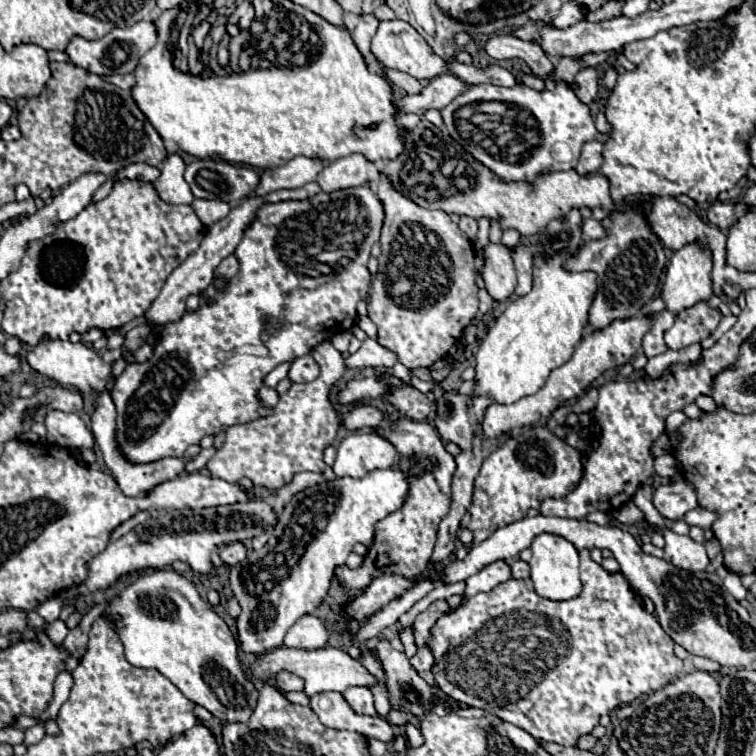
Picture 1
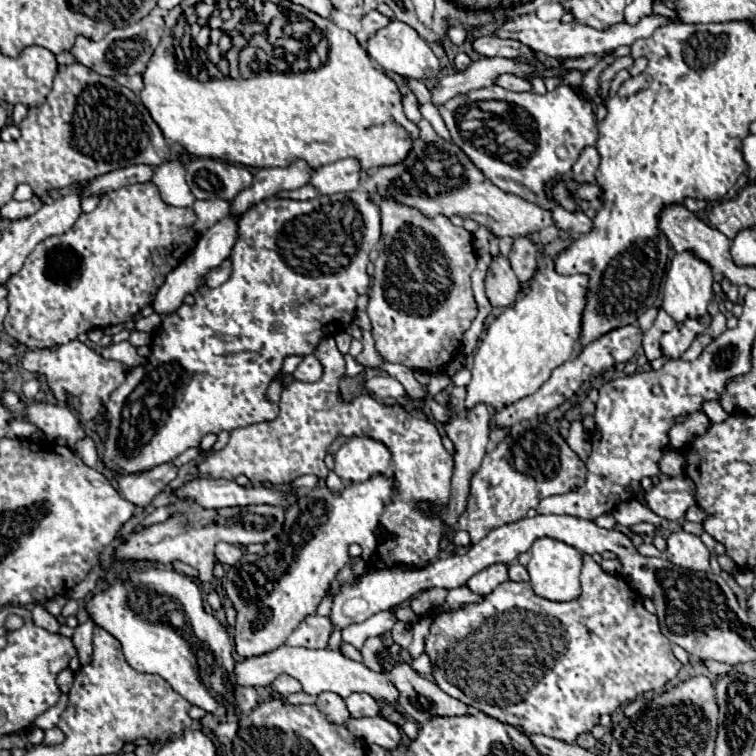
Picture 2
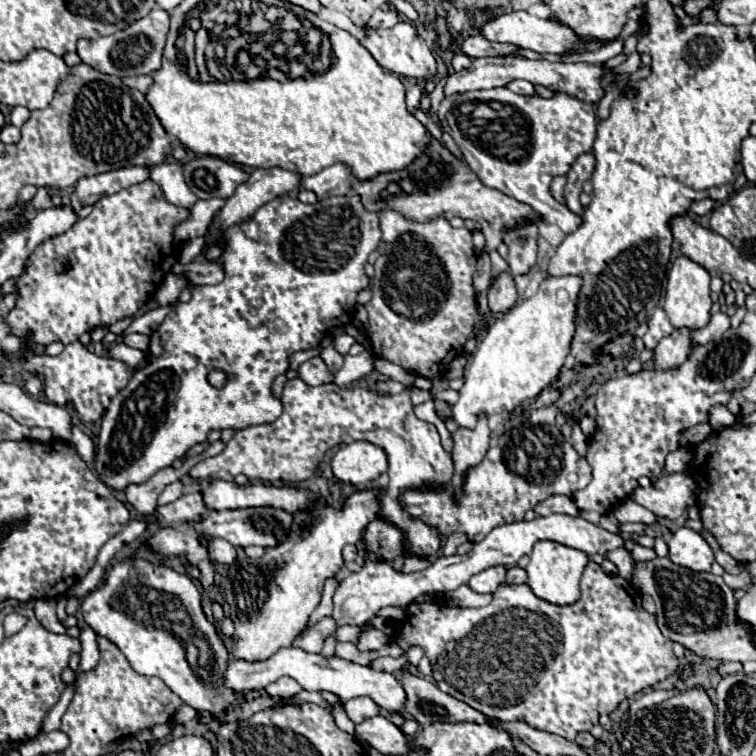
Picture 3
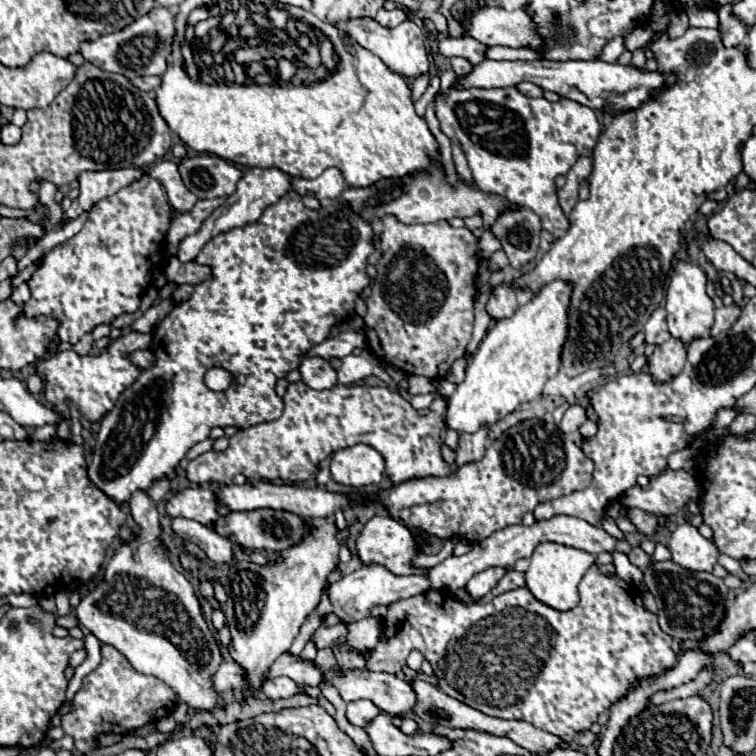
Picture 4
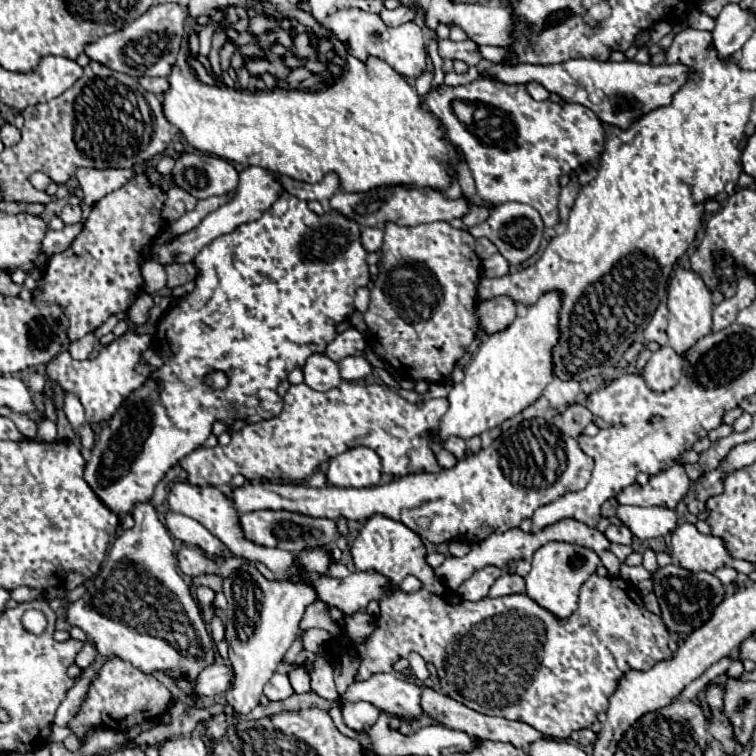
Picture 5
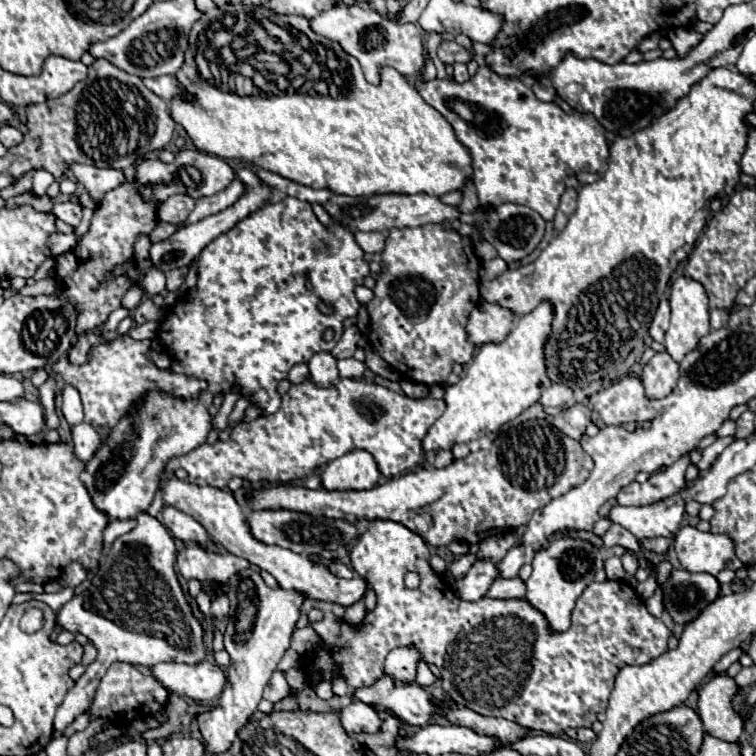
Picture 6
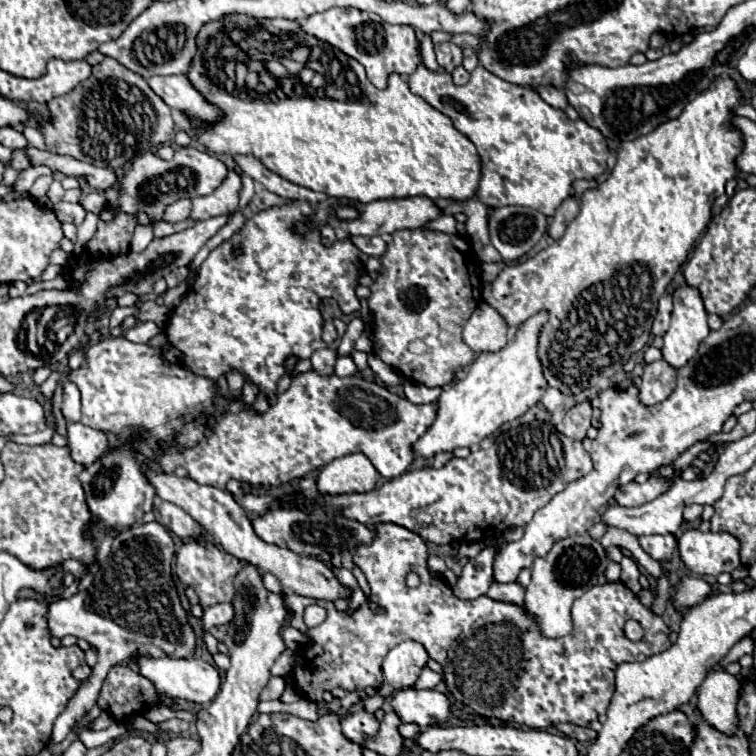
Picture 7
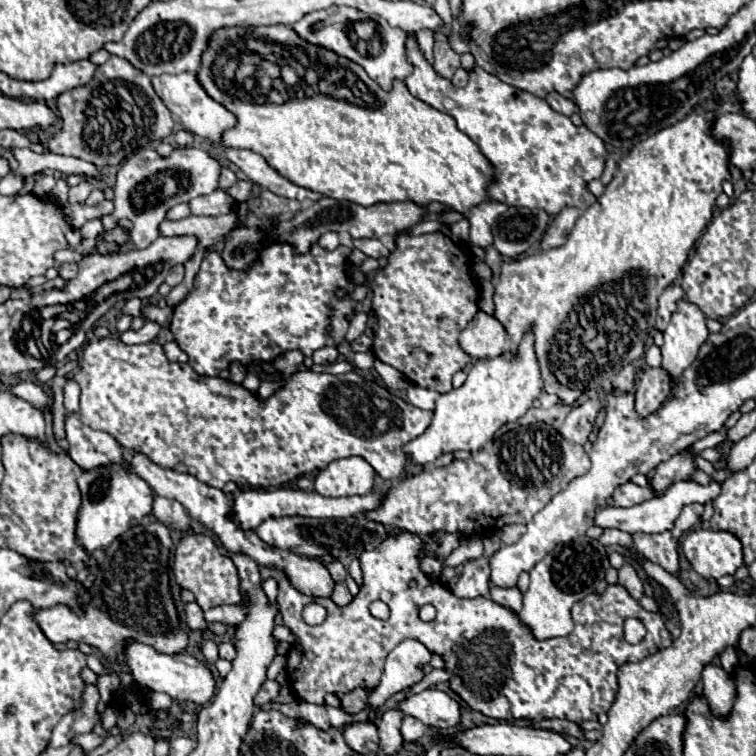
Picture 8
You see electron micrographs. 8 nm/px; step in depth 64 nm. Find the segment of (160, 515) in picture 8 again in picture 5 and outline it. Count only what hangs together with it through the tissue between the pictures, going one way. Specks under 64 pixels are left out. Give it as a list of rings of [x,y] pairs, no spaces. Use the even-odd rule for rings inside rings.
[[[168,510],[164,524],[170,530],[170,534],[174,538],[182,540],[184,544],[194,544],[194,546],[202,548],[208,556],[222,556],[224,554],[224,544],[220,540],[216,540],[216,536],[212,536],[194,518],[188,518],[184,514],[176,514],[176,512]]]

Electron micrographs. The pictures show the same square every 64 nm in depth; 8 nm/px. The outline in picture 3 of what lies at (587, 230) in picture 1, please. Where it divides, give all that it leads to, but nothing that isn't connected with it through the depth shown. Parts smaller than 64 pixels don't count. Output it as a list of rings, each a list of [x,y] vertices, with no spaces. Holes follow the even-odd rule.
[[[490,88],[490,90],[476,90],[476,92],[448,96],[446,104],[442,104],[438,110],[438,118],[444,132],[448,132],[456,140],[456,144],[464,154],[466,164],[480,178],[484,186],[496,188],[506,196],[512,196],[518,202],[528,204],[544,224],[556,224],[566,234],[572,232],[576,224],[580,224],[578,214],[570,212],[564,204],[554,200],[554,196],[550,194],[550,184],[554,176],[566,174],[580,154],[592,152],[592,144],[596,140],[596,126],[598,126],[592,104],[584,104],[582,100],[572,100],[570,96],[564,94],[556,94],[554,98],[546,100],[540,96],[520,96],[508,88]],[[464,100],[476,100],[476,102],[496,100],[502,102],[504,106],[516,108],[524,116],[524,120],[512,120],[512,128],[516,128],[512,130],[512,138],[480,140],[480,144],[476,144],[474,140],[460,140],[460,128],[456,124],[454,110]]]

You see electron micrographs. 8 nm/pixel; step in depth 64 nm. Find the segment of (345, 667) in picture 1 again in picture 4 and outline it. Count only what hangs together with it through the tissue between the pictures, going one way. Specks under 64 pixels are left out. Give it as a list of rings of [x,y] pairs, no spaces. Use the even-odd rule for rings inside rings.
[[[288,652],[284,656],[280,656],[280,660],[276,660],[276,664],[272,664],[272,672],[268,678],[276,678],[276,676],[288,676],[294,682],[302,682],[302,684],[310,684],[310,686],[318,686],[318,682],[322,680],[322,672],[316,670],[312,662],[304,662]],[[222,662],[210,682],[218,694],[226,690],[238,692],[240,688],[244,688],[244,672],[240,672],[240,666],[236,662]],[[334,668],[330,670],[328,680],[340,690],[344,702],[366,698],[374,702],[374,706],[378,706],[382,712],[392,716],[406,716],[416,706],[416,692],[412,684],[400,680],[394,674],[352,670],[340,676],[338,668]]]

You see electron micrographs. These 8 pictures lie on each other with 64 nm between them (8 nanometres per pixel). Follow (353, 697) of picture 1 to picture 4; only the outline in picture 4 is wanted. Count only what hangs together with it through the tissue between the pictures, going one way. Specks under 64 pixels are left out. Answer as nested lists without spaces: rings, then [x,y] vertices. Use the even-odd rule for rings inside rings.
[[[356,700],[356,702],[350,702],[346,708],[348,722],[352,726],[360,726],[360,728],[364,728],[368,722],[372,722],[378,714],[380,714],[380,710],[370,700]]]

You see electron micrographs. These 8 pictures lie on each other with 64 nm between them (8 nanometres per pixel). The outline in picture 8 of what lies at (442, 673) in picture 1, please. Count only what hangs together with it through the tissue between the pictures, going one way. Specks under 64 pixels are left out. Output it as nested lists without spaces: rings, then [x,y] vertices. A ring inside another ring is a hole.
[[[398,532],[398,536],[384,540],[384,544],[380,544],[380,548],[370,550],[370,552],[362,552],[360,564],[362,564],[364,582],[362,582],[362,586],[360,586],[360,592],[358,592],[358,594],[352,598],[352,602],[346,604],[346,606],[336,606],[336,604],[332,602],[332,598],[306,596],[306,594],[302,594],[300,590],[296,590],[296,588],[290,584],[290,580],[288,580],[286,576],[282,576],[282,578],[278,580],[278,608],[280,608],[280,614],[282,614],[282,618],[284,618],[284,626],[290,628],[290,632],[296,636],[296,642],[294,642],[294,646],[290,646],[290,652],[288,652],[288,656],[286,656],[286,664],[288,664],[286,670],[288,670],[288,678],[292,680],[292,682],[290,682],[290,684],[292,684],[292,690],[296,692],[296,696],[298,696],[300,700],[312,702],[312,704],[324,704],[326,692],[352,692],[352,690],[358,688],[358,686],[376,688],[376,684],[380,682],[380,676],[382,676],[382,672],[384,672],[384,660],[386,660],[386,656],[388,656],[388,654],[394,650],[394,646],[398,646],[404,638],[414,638],[414,640],[422,642],[430,652],[438,652],[438,654],[444,656],[444,660],[446,660],[446,670],[448,670],[448,674],[450,674],[450,688],[452,688],[470,708],[478,710],[480,714],[484,714],[484,716],[488,716],[488,718],[496,718],[496,720],[506,720],[506,722],[510,722],[510,720],[514,720],[514,718],[526,718],[526,720],[566,718],[566,720],[570,720],[570,722],[580,724],[580,722],[584,722],[584,720],[596,720],[596,716],[598,716],[600,712],[608,712],[608,708],[610,708],[612,702],[616,700],[616,692],[618,692],[616,672],[618,672],[618,668],[620,668],[622,664],[626,664],[626,662],[638,662],[638,660],[642,660],[642,658],[646,658],[646,656],[650,656],[650,654],[654,654],[654,652],[658,652],[658,650],[662,650],[662,648],[668,648],[668,646],[672,644],[672,636],[670,636],[670,632],[668,632],[666,626],[664,626],[664,618],[662,618],[660,614],[646,612],[646,610],[644,610],[636,600],[632,600],[632,598],[628,596],[628,592],[624,592],[624,588],[620,588],[618,584],[608,586],[602,596],[592,594],[592,596],[586,596],[584,600],[580,600],[580,602],[576,602],[576,604],[572,606],[574,630],[572,630],[566,638],[536,640],[536,638],[528,636],[528,628],[524,628],[524,624],[520,624],[520,620],[518,620],[518,616],[516,616],[514,612],[508,612],[508,608],[500,608],[500,606],[498,606],[496,602],[492,602],[490,598],[462,600],[462,598],[452,596],[452,592],[448,590],[448,586],[444,586],[444,584],[440,584],[440,582],[434,584],[434,582],[432,582],[426,574],[422,574],[422,570],[418,568],[418,552],[420,552],[420,550],[422,550],[422,540],[420,540],[416,534]],[[408,580],[416,580],[416,582],[418,582],[418,588],[410,588],[410,586],[408,586]],[[374,600],[382,600],[382,602],[386,602],[386,604],[390,606],[390,618],[388,618],[388,620],[384,620],[384,622],[382,622],[382,620],[376,620],[376,618],[368,612],[368,606],[370,606]],[[310,602],[316,602],[316,604],[320,604],[320,606],[324,606],[324,608],[328,610],[328,616],[326,616],[326,620],[324,620],[320,626],[308,626],[308,624],[302,620],[302,608],[304,608],[306,604],[310,604]],[[422,604],[432,604],[432,606],[436,608],[436,618],[434,618],[432,622],[422,622],[422,620],[418,618],[418,608],[420,608]],[[626,618],[638,618],[638,620],[642,620],[642,624],[644,624],[646,630],[648,630],[642,642],[638,642],[638,644],[628,644],[628,642],[624,642],[624,620],[626,620]]]

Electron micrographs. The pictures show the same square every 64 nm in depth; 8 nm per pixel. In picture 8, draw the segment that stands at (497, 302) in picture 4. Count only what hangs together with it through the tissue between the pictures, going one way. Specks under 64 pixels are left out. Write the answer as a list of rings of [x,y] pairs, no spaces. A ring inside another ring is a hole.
[[[478,312],[468,328],[460,332],[458,344],[470,358],[486,360],[508,352],[508,334],[494,316]]]

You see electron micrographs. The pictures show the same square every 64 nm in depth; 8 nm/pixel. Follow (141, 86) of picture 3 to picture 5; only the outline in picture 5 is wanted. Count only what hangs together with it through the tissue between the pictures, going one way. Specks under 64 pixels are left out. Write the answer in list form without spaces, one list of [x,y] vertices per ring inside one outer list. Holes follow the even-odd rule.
[[[140,78],[140,84],[148,90],[148,92],[154,92],[156,96],[158,94],[164,94],[168,88],[170,88],[170,84],[168,84],[168,80],[166,78]]]

